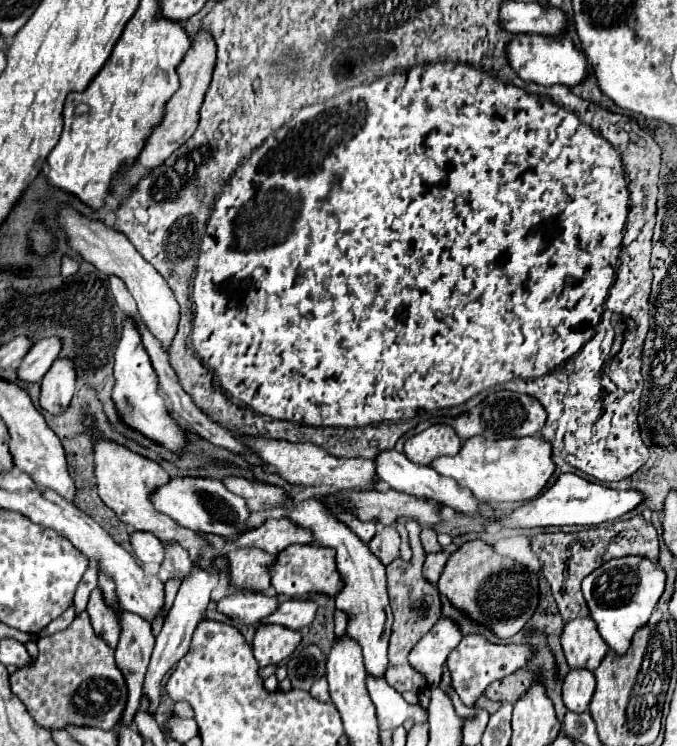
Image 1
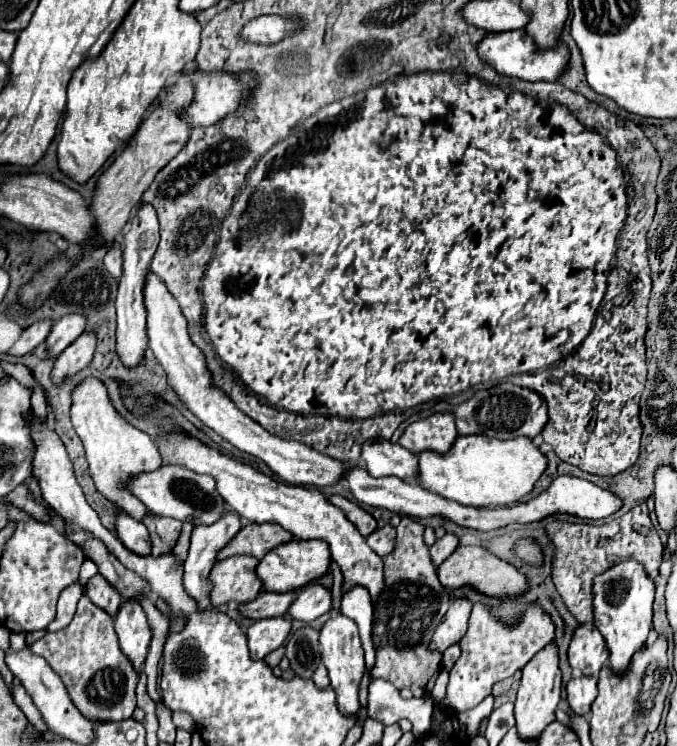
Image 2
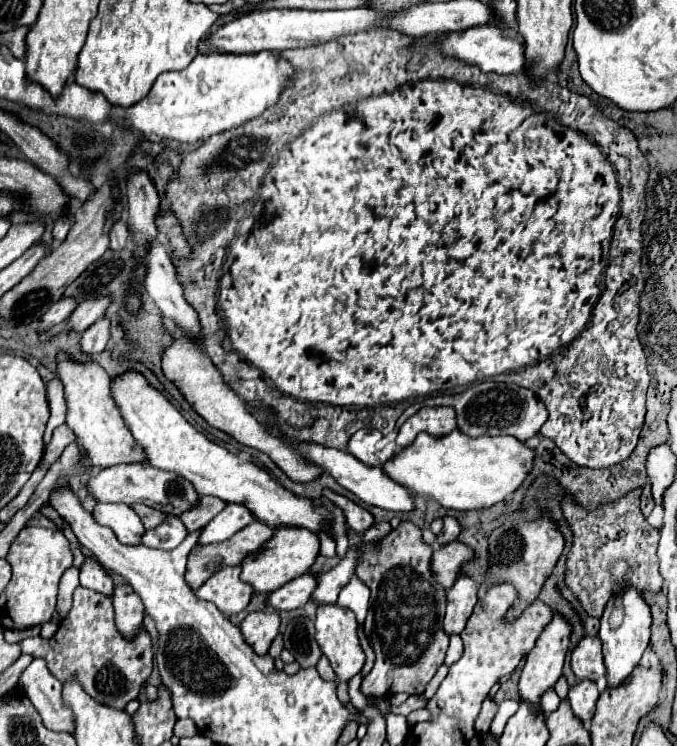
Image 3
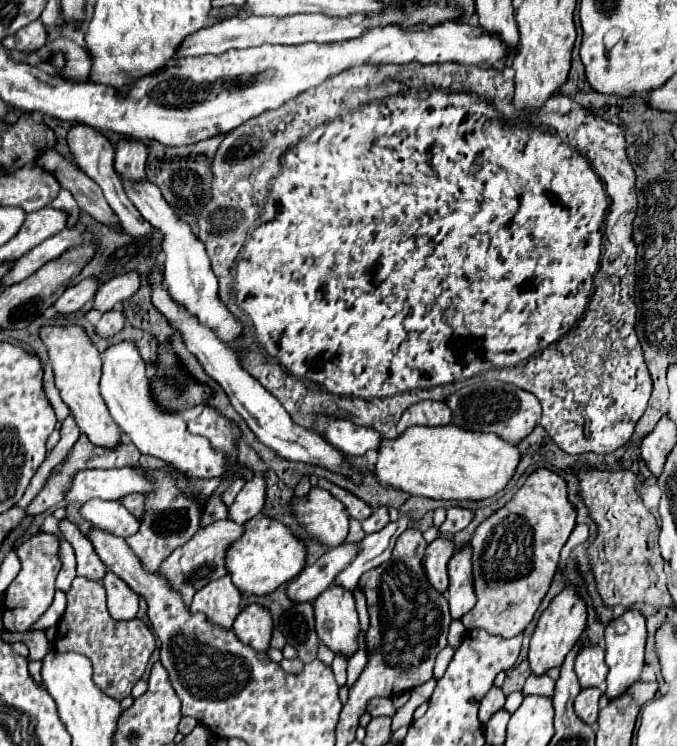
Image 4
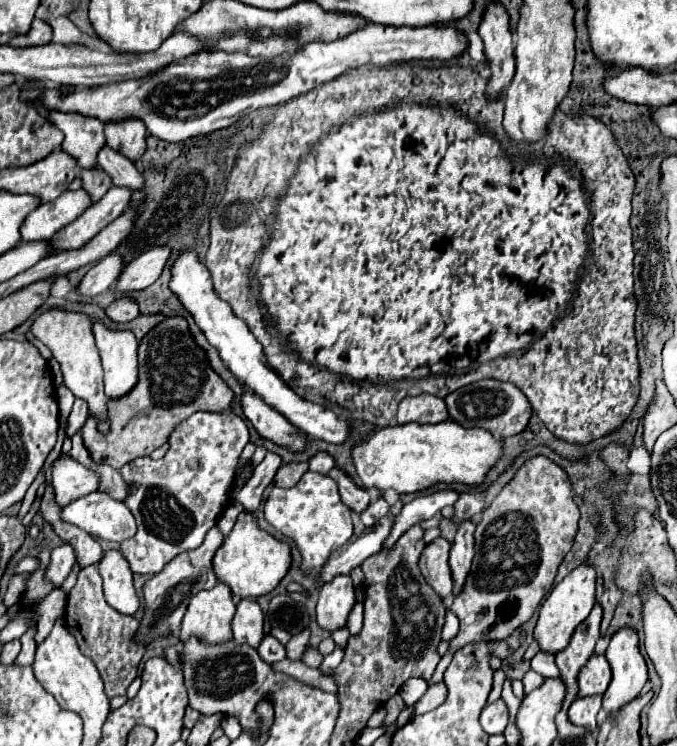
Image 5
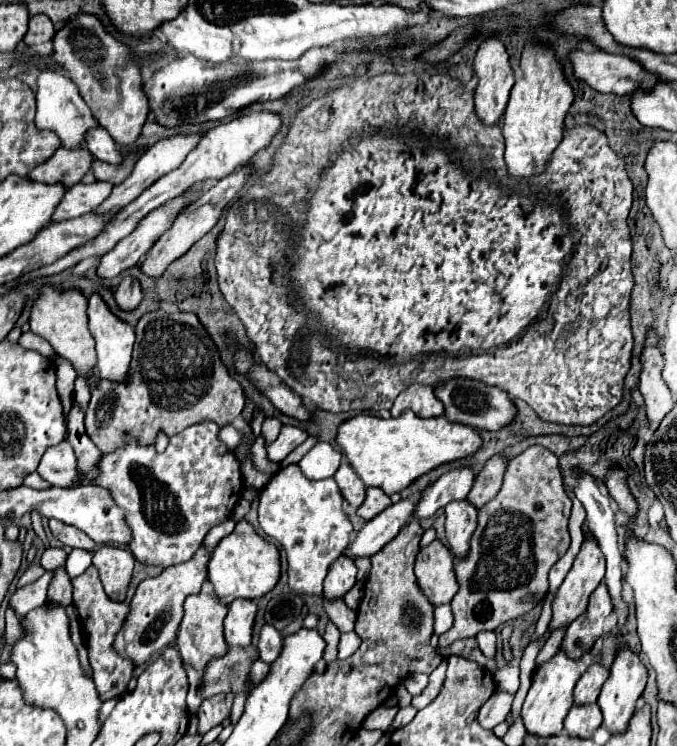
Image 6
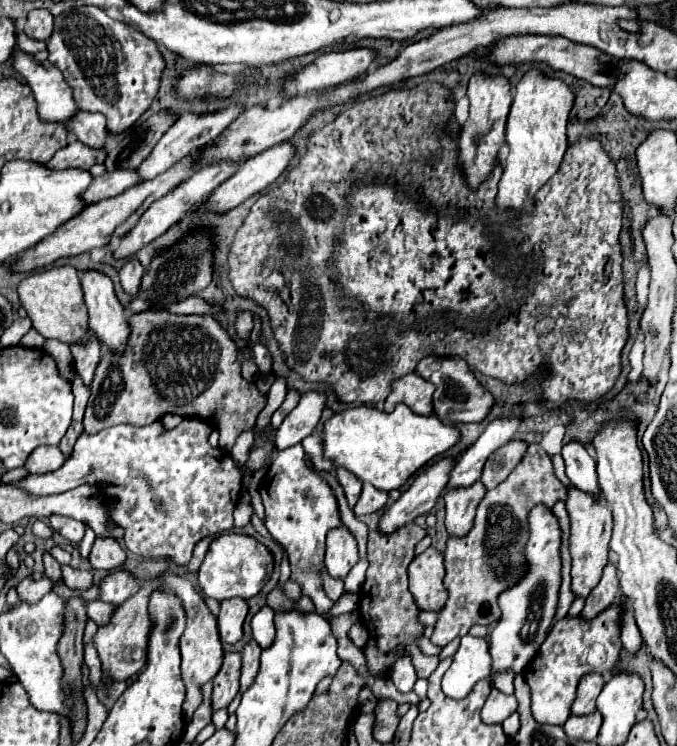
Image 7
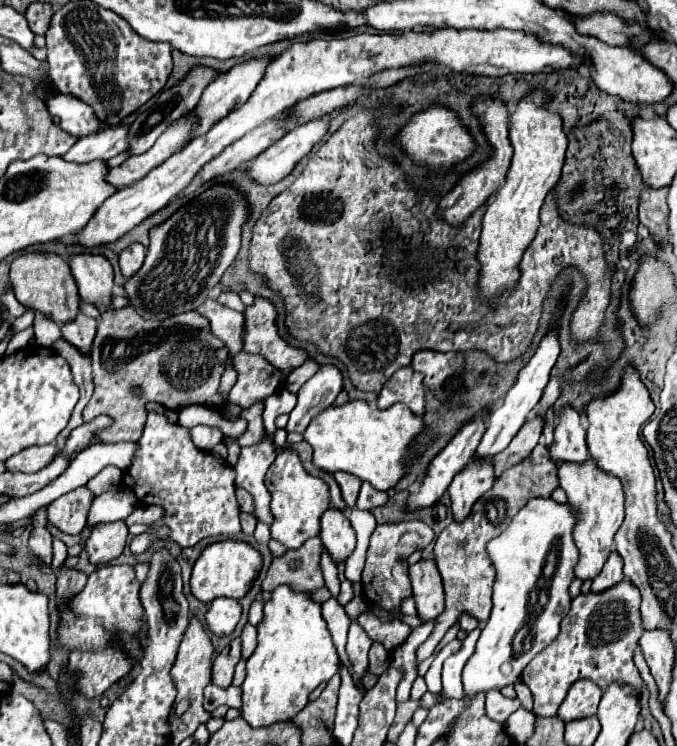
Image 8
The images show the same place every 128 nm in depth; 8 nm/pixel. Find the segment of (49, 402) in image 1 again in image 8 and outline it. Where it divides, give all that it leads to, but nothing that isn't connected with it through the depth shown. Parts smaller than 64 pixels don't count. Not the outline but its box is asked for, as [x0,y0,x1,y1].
[120,244,146,278]

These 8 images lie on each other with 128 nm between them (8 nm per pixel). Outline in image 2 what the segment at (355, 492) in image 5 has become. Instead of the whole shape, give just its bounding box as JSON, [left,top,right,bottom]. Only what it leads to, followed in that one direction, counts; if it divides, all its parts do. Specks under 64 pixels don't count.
[330,496,376,536]

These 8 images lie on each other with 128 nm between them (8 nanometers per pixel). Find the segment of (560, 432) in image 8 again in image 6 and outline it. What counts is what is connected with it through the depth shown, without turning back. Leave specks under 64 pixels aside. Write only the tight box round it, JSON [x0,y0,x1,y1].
[576,476,628,624]

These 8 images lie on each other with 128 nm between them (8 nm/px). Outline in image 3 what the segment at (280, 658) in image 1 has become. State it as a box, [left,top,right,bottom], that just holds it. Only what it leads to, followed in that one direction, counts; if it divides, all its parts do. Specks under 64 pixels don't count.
[240,610,280,656]

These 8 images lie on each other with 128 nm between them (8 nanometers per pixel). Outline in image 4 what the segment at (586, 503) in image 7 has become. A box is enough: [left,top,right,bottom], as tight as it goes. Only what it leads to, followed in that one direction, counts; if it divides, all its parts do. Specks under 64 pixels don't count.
[528,586,586,676]

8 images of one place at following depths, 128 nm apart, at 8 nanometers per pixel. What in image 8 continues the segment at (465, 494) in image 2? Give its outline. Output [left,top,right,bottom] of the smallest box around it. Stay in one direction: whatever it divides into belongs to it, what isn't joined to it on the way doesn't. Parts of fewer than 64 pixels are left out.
[304,400,424,490]

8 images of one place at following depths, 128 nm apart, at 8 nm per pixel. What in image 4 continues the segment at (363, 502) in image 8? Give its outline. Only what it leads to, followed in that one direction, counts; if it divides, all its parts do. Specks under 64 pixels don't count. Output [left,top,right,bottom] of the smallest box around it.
[362,508,388,534]

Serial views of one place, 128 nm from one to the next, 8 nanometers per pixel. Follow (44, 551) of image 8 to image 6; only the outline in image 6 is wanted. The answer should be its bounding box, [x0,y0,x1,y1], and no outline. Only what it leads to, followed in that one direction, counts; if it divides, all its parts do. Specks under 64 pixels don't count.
[46,568,72,608]

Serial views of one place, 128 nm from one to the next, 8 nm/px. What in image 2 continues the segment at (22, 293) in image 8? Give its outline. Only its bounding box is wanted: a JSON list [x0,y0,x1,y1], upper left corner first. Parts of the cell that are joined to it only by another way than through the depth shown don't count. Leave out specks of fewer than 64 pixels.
[72,378,164,520]

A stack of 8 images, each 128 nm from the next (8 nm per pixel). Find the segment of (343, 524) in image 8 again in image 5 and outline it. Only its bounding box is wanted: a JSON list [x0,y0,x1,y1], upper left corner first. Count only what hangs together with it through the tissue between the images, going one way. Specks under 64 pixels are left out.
[316,576,354,632]

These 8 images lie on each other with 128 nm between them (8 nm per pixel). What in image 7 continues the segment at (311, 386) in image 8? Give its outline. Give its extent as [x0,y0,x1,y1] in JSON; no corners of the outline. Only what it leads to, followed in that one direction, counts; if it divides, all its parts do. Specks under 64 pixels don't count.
[276,392,324,450]

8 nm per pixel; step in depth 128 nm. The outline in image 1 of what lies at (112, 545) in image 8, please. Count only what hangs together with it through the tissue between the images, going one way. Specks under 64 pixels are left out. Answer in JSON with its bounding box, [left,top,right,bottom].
[116,612,154,726]

